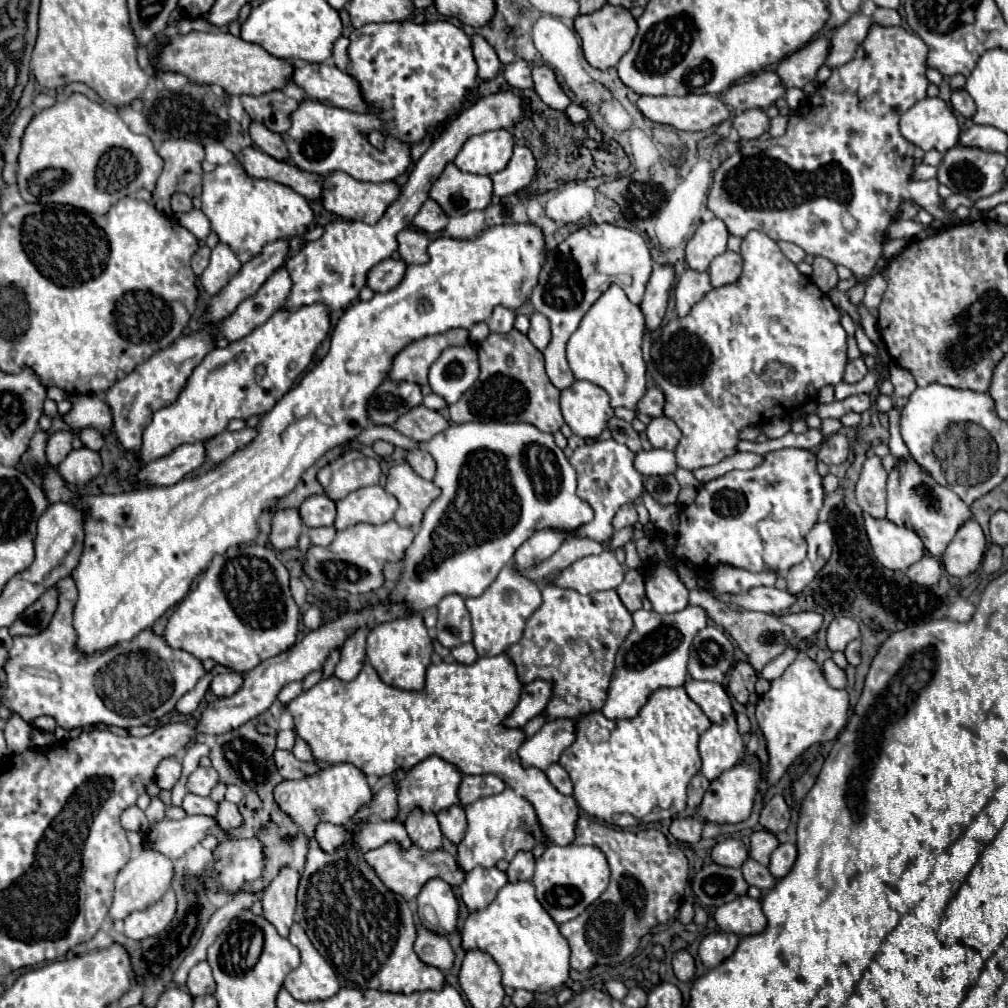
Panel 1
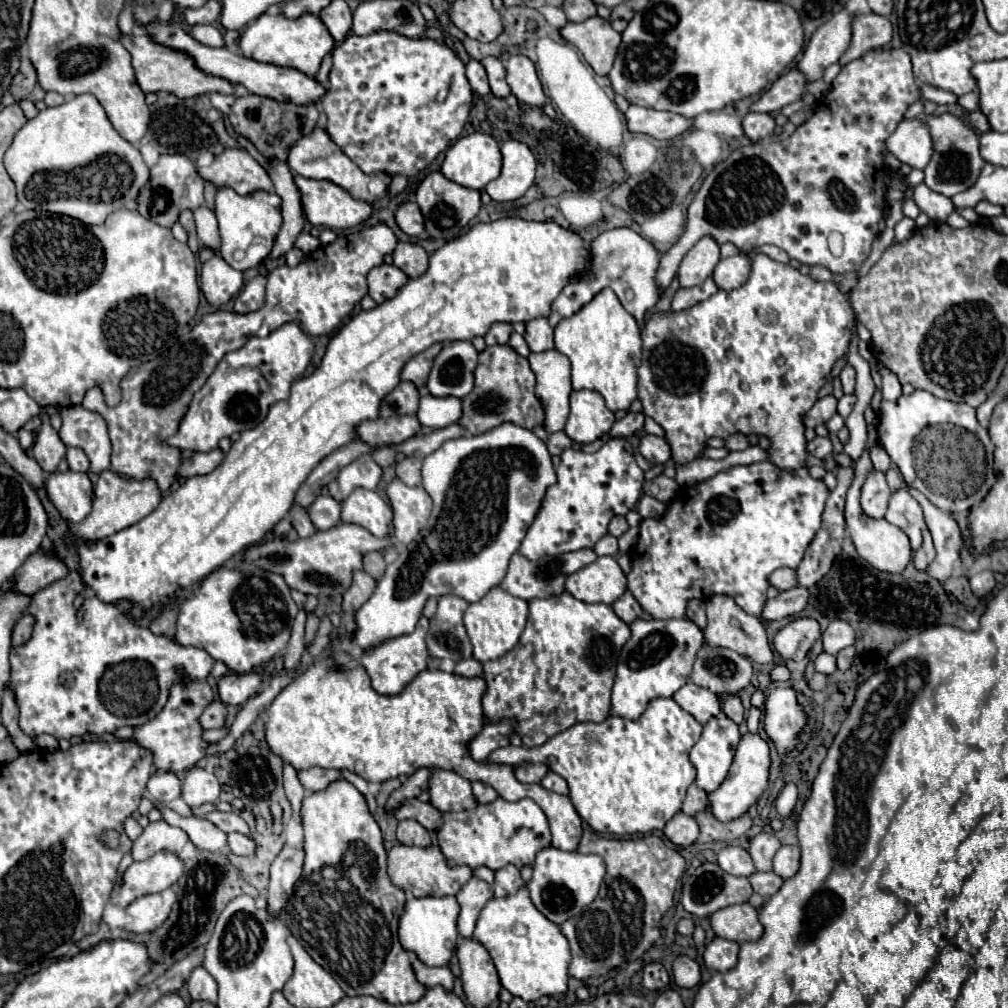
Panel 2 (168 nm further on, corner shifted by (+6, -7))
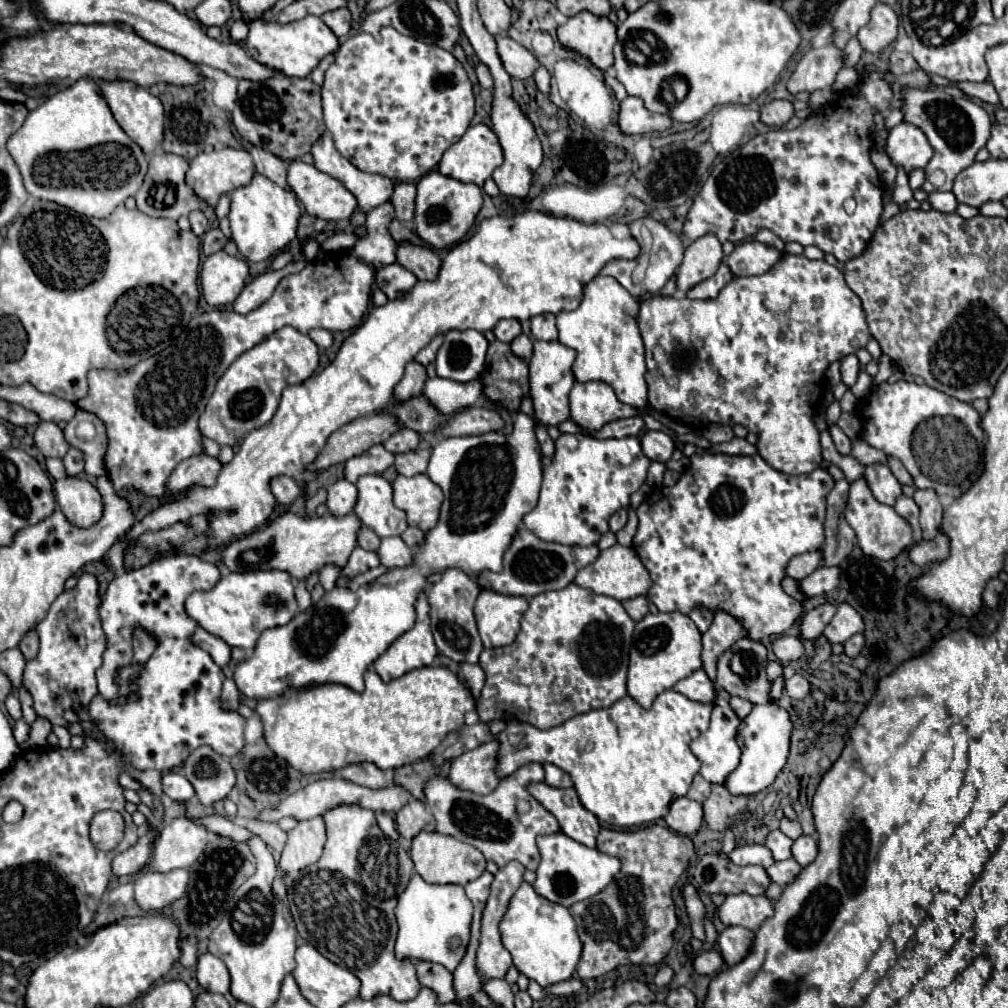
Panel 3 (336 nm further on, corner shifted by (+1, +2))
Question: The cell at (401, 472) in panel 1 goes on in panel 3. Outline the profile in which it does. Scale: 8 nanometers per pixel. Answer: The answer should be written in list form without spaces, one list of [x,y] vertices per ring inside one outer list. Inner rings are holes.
[[[399,474],[393,480],[393,500],[407,514],[409,526],[427,532],[437,524],[443,492],[425,474],[411,478]]]

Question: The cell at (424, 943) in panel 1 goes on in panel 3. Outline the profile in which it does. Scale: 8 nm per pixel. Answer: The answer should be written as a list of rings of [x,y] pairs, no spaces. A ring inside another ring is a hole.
[[[419,960],[415,962],[415,966],[417,966],[417,978],[421,986],[435,990],[439,1002],[453,1002],[457,998],[453,988],[453,974],[447,968],[427,960]]]

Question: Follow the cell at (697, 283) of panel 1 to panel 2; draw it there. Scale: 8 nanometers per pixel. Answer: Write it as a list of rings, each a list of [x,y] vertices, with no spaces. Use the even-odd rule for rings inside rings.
[[[708,277],[704,281],[704,285],[698,287],[688,287],[688,289],[678,289],[674,299],[672,299],[672,311],[682,311],[682,309],[690,309],[692,305],[706,301],[708,297],[712,297],[718,291],[716,283],[712,277]]]

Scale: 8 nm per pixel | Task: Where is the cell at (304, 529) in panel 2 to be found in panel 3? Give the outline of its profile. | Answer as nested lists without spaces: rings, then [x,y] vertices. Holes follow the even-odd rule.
[[[279,476],[279,480],[275,480],[275,484],[271,484],[271,490],[275,492],[277,502],[283,506],[293,504],[301,496],[299,484],[295,484],[295,480],[287,480],[287,476]]]

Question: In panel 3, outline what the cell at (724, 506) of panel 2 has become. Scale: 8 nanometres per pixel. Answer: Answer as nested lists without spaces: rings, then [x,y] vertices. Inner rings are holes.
[[[697,452],[691,456],[691,464],[689,468],[683,472],[683,476],[677,480],[675,486],[667,488],[655,488],[645,502],[641,502],[641,506],[637,508],[637,516],[639,516],[639,526],[637,526],[637,534],[633,538],[633,550],[637,552],[637,556],[641,558],[641,562],[645,564],[645,568],[649,570],[651,576],[651,588],[647,592],[647,600],[653,602],[659,612],[683,612],[689,614],[691,608],[695,608],[695,604],[703,604],[709,610],[725,610],[731,616],[735,616],[737,620],[743,622],[743,626],[749,630],[749,638],[751,640],[763,640],[769,636],[781,636],[785,634],[785,630],[789,630],[793,626],[793,622],[801,616],[801,604],[787,596],[781,588],[781,580],[785,576],[785,564],[797,556],[797,554],[805,554],[805,552],[815,552],[823,546],[823,522],[825,522],[825,498],[831,492],[835,480],[833,476],[823,470],[823,468],[815,468],[811,474],[801,474],[801,476],[789,476],[783,474],[775,468],[771,468],[759,454],[753,456],[729,456],[729,454],[707,454],[707,452]]]

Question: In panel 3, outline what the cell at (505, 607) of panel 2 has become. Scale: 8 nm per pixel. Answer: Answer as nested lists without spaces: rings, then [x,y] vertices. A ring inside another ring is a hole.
[[[483,588],[475,602],[475,618],[483,646],[509,646],[521,630],[521,616],[527,608],[529,602],[523,596],[507,596]]]

